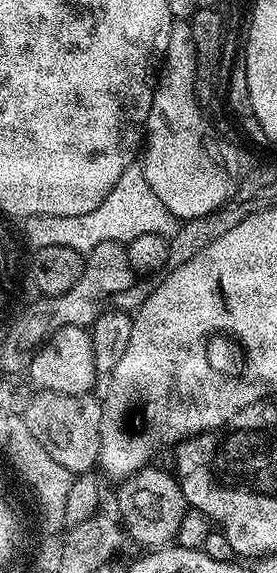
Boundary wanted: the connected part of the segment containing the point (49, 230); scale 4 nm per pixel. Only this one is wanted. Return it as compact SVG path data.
M134 163L125 170L125 174L121 174L121 178L117 178L117 186L113 186L97 210L76 216L38 216L28 224L28 232L42 248L69 246L69 250L86 254L101 246L101 242L119 246L133 238L141 238L141 234L161 234L170 238L177 235L180 225L180 220L165 210L161 198L153 194L153 186L149 186L142 167Z

